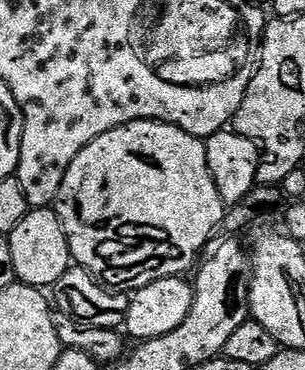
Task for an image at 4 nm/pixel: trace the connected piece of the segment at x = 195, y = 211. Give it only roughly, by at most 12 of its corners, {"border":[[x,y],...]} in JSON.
{"border":[[141,119],[68,165],[71,260],[185,276],[228,207],[205,142]]}

